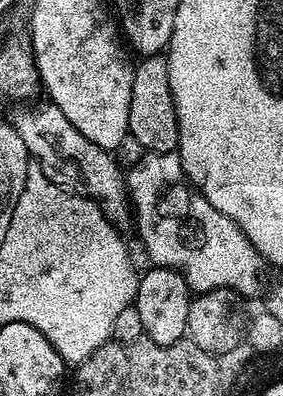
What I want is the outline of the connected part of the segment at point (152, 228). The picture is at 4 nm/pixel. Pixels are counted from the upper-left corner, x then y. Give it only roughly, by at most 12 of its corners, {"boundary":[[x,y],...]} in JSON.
{"boundary":[[178,151],[126,173],[152,265],[192,293],[255,296],[255,268],[203,268],[249,238],[185,183]]}

